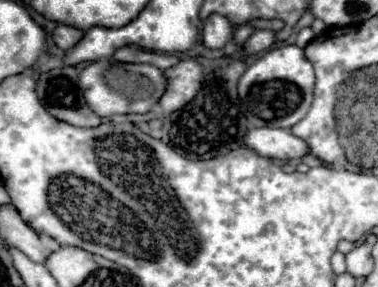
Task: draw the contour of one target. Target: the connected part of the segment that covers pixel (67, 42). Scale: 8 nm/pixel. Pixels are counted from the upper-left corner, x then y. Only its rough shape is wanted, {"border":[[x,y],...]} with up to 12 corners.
{"border":[[70,25],[54,29],[56,45],[66,51],[82,41],[84,31]]}

